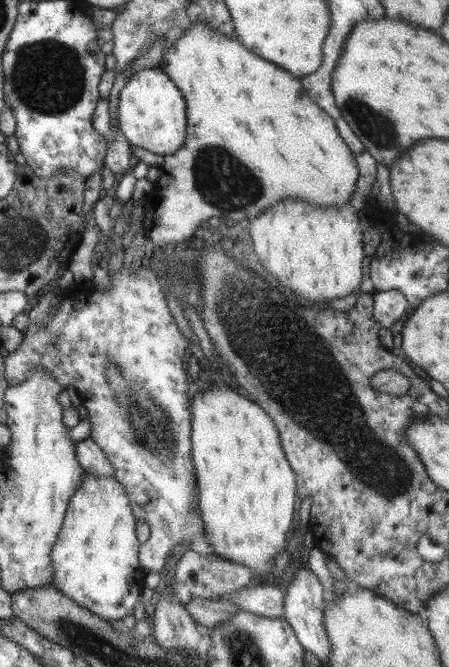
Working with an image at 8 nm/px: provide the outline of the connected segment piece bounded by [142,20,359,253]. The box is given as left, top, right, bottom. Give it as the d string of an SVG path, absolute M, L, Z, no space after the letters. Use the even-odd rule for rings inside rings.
M203 20L191 22L187 28L183 28L181 36L177 36L177 40L173 44L165 46L158 68L169 77L169 80L174 82L174 85L181 92L181 97L183 97L185 104L186 130L185 140L183 140L180 149L174 154L166 156L161 166L158 167L161 170L161 174L153 182L154 188L150 195L145 198L143 204L142 227L145 231L143 234L153 244L155 253L164 251L164 249L168 250L169 245L172 243L181 242L185 238L189 238L195 232L195 228L203 220L207 220L211 216L229 218L229 220L237 220L239 224L241 222L245 222L246 224L255 219L255 216L259 216L265 208L269 208L271 204L275 204L275 202L284 200L285 198L301 200L301 202L307 202L307 204L319 206L319 208L323 208L323 206L327 206L327 208L341 208L341 206L348 204L349 198L351 198L351 194L355 190L357 176L359 176L355 158L339 136L334 121L305 95L304 88L301 86L299 80L295 80L291 74L287 74L285 70L277 68L274 64L263 60L263 58L253 56L247 48L243 48L241 42L237 42L235 36L227 38L223 34L217 34Z

